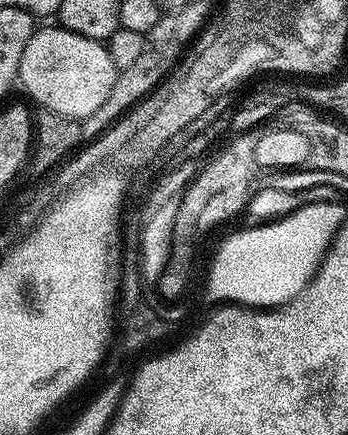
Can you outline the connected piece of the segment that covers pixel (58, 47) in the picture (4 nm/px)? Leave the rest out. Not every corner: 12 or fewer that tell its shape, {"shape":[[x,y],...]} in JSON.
{"shape":[[39,27],[17,83],[81,122],[120,69],[103,41]]}

